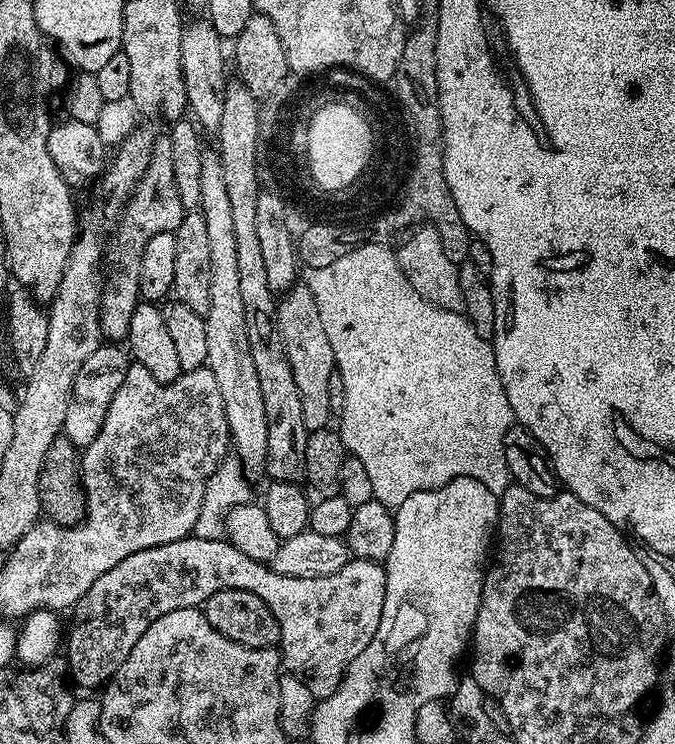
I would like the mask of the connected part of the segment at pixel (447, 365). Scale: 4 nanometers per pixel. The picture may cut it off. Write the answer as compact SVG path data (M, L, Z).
M361 243L344 258L339 258L332 266L309 271L306 276L308 288L314 294L314 302L318 302L318 310L322 310L322 326L326 326L326 338L330 338L330 350L334 350L336 371L345 384L346 410L338 419L340 441L351 455L356 456L366 468L373 487L374 499L388 508L395 510L410 498L410 494L441 488L454 478L474 478L486 486L486 490L502 493L510 487L510 477L506 466L504 439L514 427L514 417L510 410L510 398L506 398L506 390L502 390L502 378L498 378L498 366L494 358L491 343L474 330L474 326L463 312L442 310L431 304L422 294L410 286L406 274L401 270L397 253L391 247L381 244Z

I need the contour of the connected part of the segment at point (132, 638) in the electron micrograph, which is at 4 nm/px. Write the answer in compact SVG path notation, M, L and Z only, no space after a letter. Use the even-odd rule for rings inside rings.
M194 534L182 538L178 542L166 542L162 546L138 550L138 554L130 554L130 558L122 558L122 562L118 562L118 566L114 566L114 570L106 570L106 574L102 574L102 578L98 578L98 582L94 582L94 586L90 586L90 590L86 590L86 594L82 594L82 598L71 609L72 629L69 632L67 629L66 632L66 648L68 644L66 659L69 677L75 683L77 680L84 688L97 687L96 689L99 689L107 684L108 679L118 670L118 666L122 666L122 662L126 662L130 650L134 650L134 642L138 642L138 638L142 638L142 634L146 634L148 627L158 618L162 618L162 614L170 614L170 610L200 608L204 601L210 598L210 594L218 594L218 590L250 590L254 594L258 594L258 598L262 598L262 602L266 602L266 606L270 606L270 610L280 627L278 651L282 657L283 667L291 675L297 676L302 682L306 682L306 690L310 690L310 694L319 702L340 689L340 683L350 666L350 662L354 662L354 658L358 658L358 654L362 654L362 650L366 650L366 646L370 646L370 638L374 638L374 634L378 634L378 622L382 622L382 602L386 602L386 570L381 561L352 558L349 559L346 566L342 566L342 570L338 570L326 578L290 578L286 574L278 574L267 563L249 558L247 554L242 554L242 550L238 550L238 546L234 546L226 538L207 540L206 538L198 538Z

